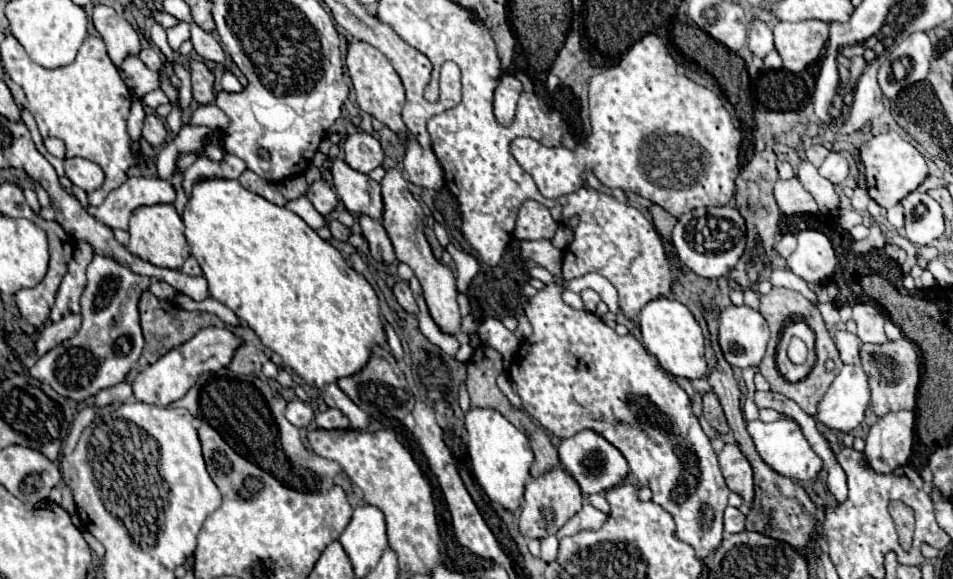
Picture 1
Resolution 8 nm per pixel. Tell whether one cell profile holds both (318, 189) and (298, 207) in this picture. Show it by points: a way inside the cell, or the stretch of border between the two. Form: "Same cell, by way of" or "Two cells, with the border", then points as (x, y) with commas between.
Two cells, with the border (306, 194), (314, 209), (328, 219)

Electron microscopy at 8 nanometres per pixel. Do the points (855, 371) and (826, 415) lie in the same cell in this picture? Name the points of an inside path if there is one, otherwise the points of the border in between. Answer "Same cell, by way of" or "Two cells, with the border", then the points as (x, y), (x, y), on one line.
Same cell, by way of (834, 414)

